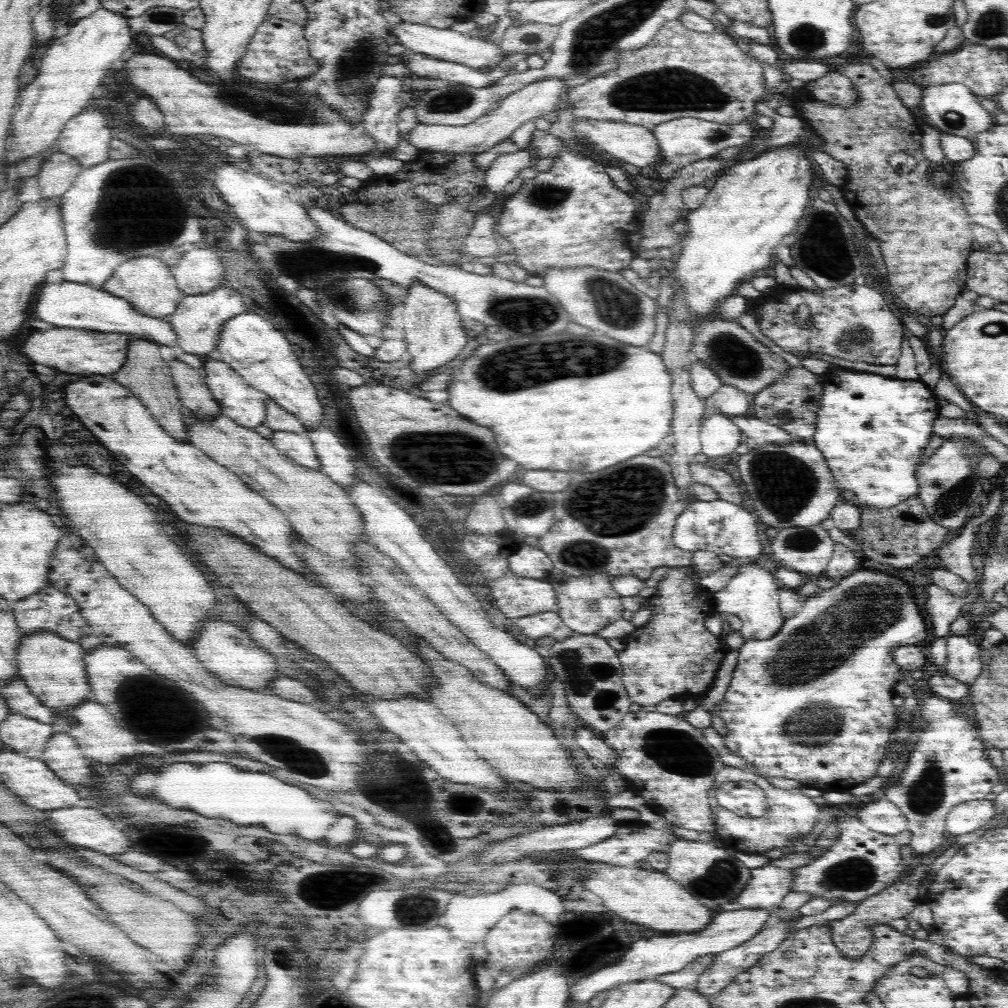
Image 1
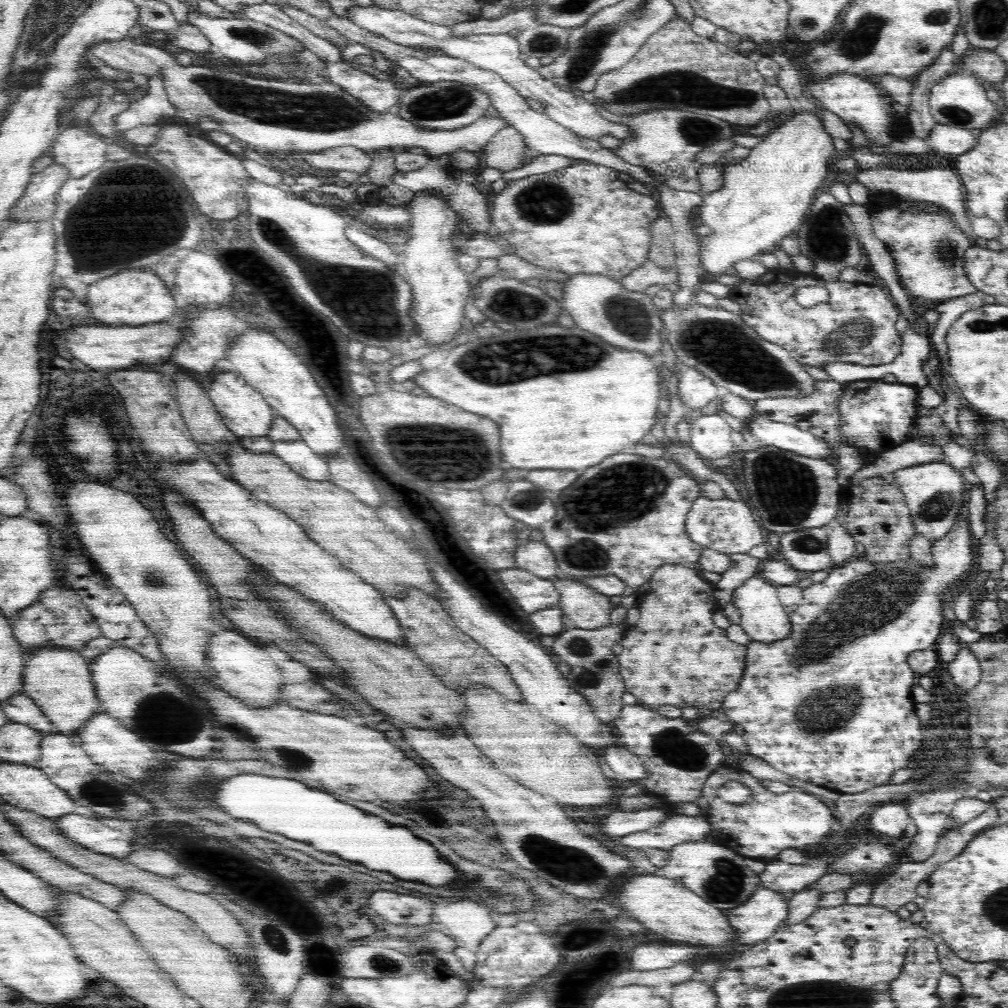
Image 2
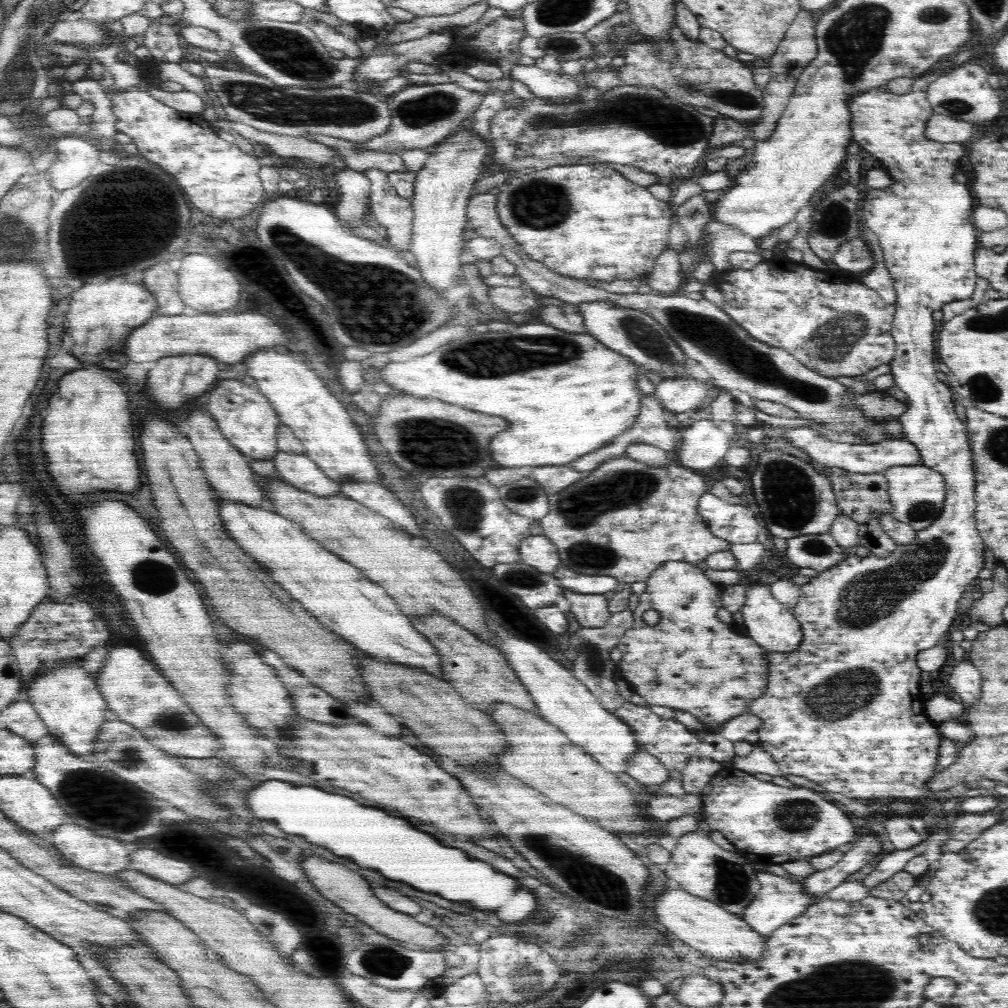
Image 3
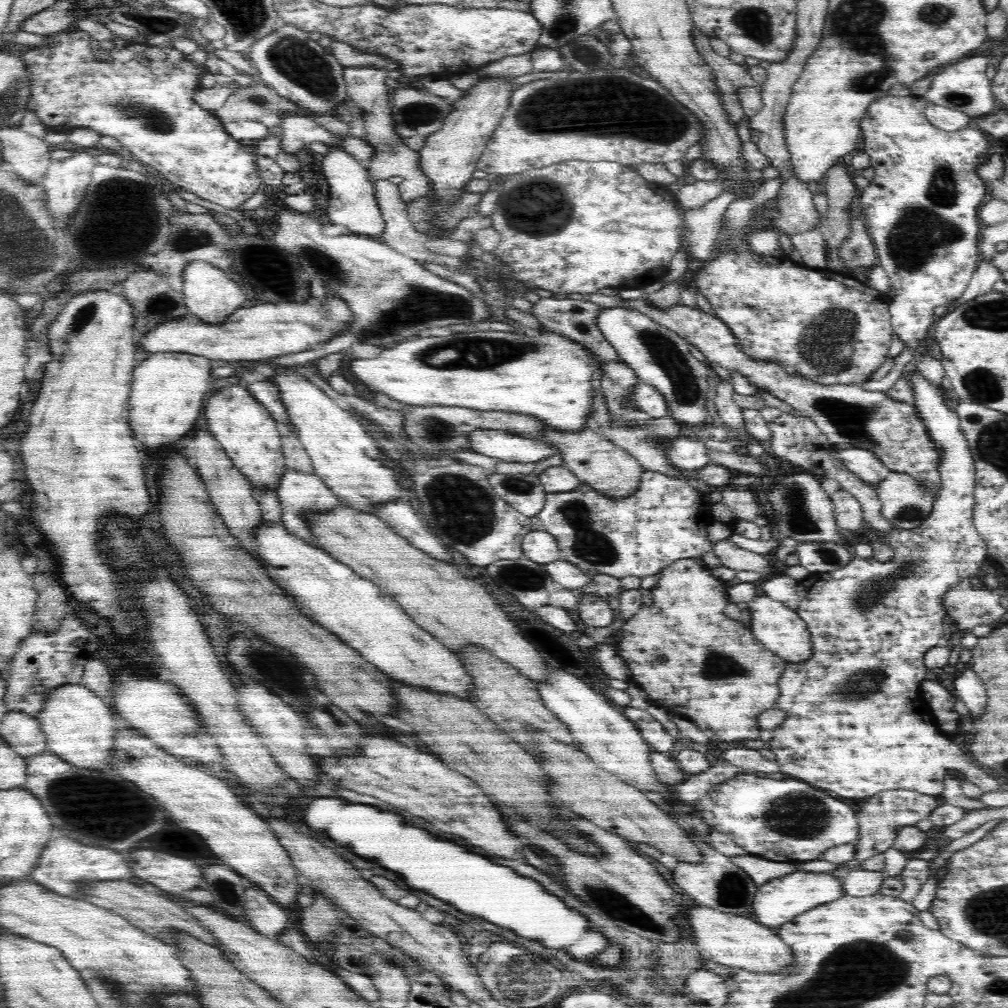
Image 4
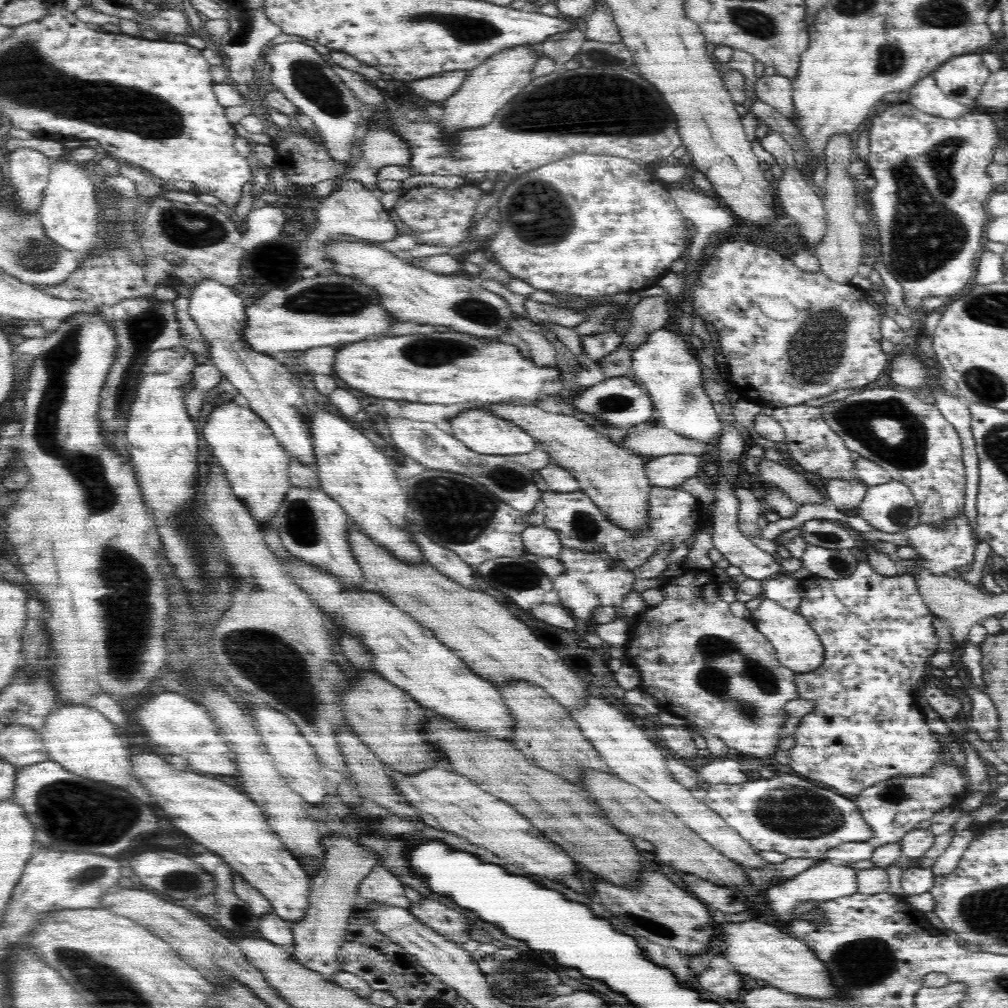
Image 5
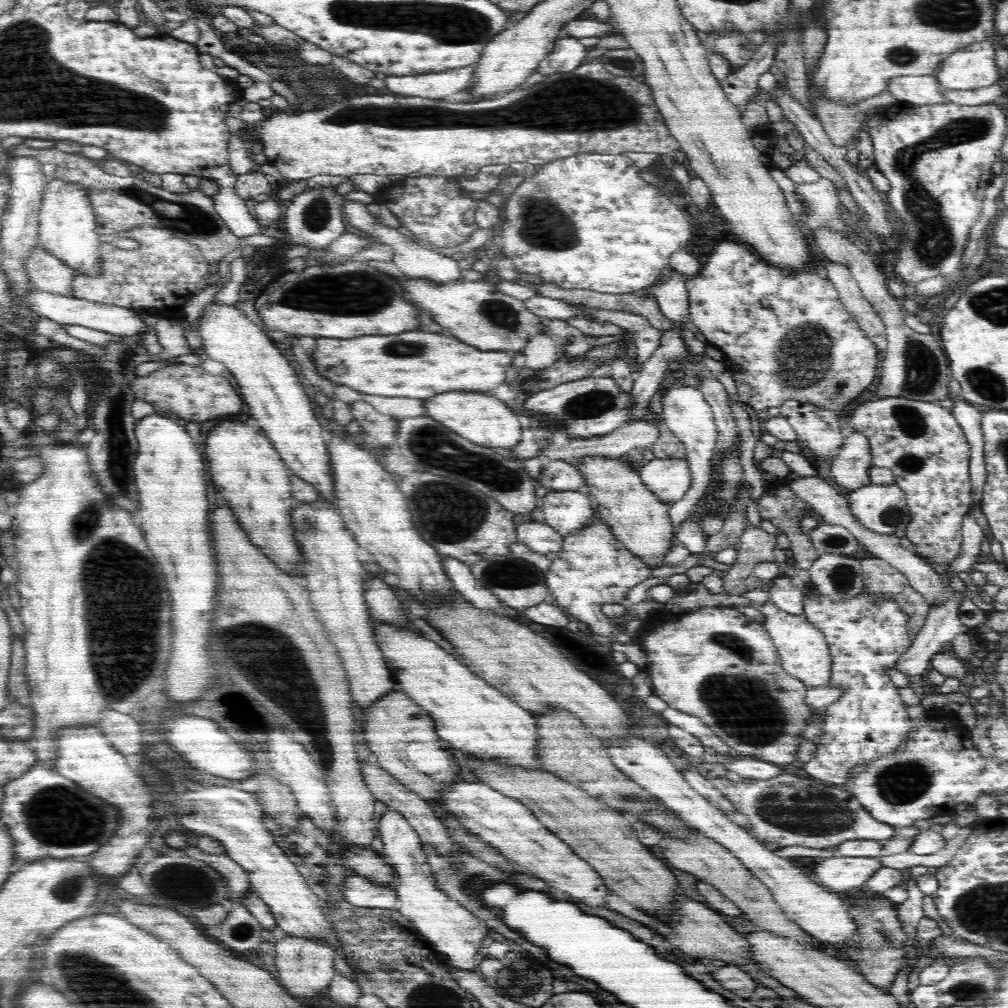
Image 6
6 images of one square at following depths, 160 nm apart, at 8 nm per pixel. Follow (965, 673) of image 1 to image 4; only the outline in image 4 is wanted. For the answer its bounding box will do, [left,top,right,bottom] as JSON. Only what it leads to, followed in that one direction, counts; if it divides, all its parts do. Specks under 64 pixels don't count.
[953,667,987,718]

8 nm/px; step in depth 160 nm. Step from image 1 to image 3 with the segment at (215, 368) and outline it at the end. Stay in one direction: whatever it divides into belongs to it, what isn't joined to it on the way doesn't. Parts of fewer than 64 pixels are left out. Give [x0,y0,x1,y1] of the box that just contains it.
[206,380,281,460]

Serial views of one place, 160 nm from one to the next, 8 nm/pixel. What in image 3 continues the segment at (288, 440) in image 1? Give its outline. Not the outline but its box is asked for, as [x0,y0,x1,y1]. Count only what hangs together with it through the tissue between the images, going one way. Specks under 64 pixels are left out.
[273,450,340,496]

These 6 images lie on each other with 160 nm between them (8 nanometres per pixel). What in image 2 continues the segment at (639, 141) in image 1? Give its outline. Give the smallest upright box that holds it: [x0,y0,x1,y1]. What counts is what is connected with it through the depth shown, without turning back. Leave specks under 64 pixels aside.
[348,6,631,140]

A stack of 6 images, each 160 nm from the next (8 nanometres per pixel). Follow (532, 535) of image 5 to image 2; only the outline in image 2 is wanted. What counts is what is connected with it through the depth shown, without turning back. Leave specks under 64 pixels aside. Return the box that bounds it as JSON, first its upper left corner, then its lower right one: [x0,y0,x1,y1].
[514,540,557,579]

